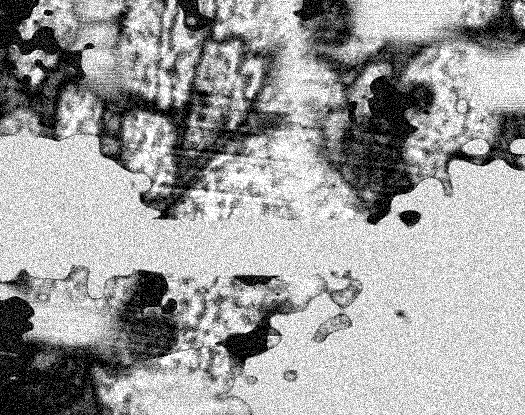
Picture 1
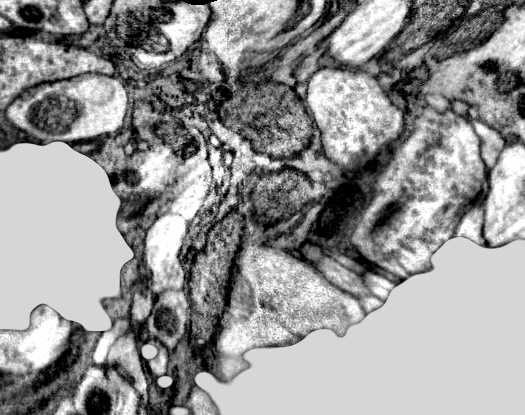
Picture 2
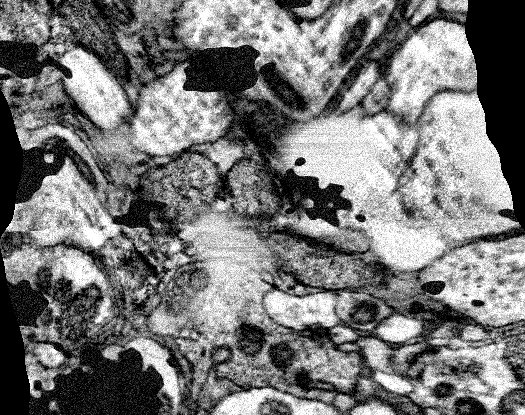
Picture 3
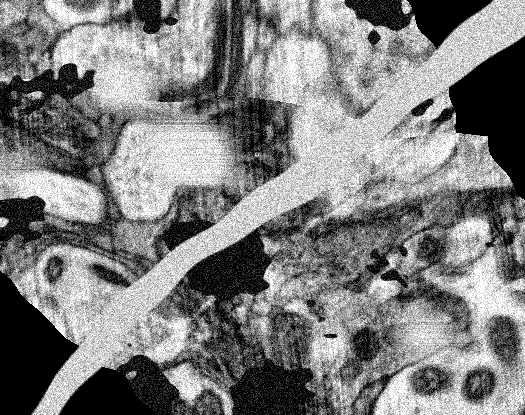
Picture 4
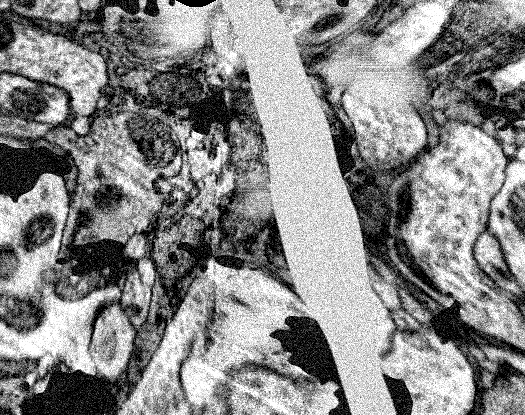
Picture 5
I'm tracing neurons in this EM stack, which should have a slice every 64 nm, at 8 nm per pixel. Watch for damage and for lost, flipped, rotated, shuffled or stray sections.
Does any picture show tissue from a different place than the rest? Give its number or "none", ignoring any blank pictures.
1

